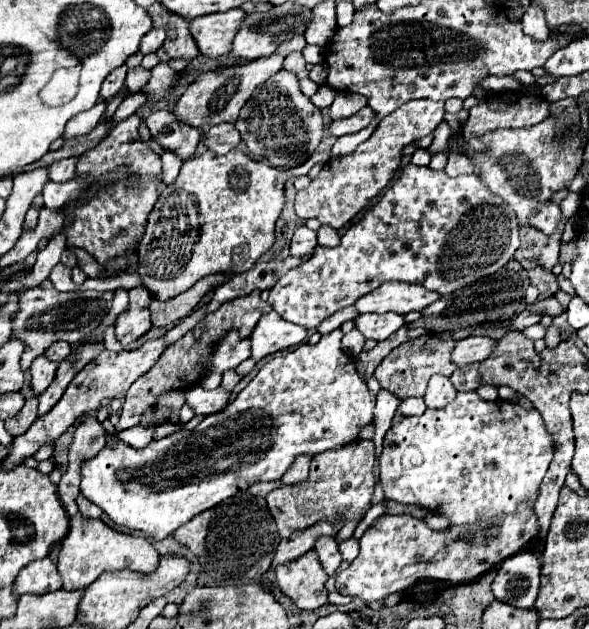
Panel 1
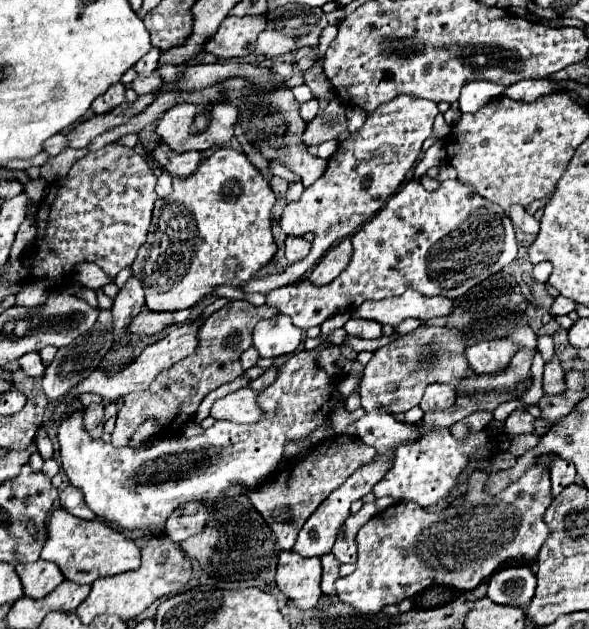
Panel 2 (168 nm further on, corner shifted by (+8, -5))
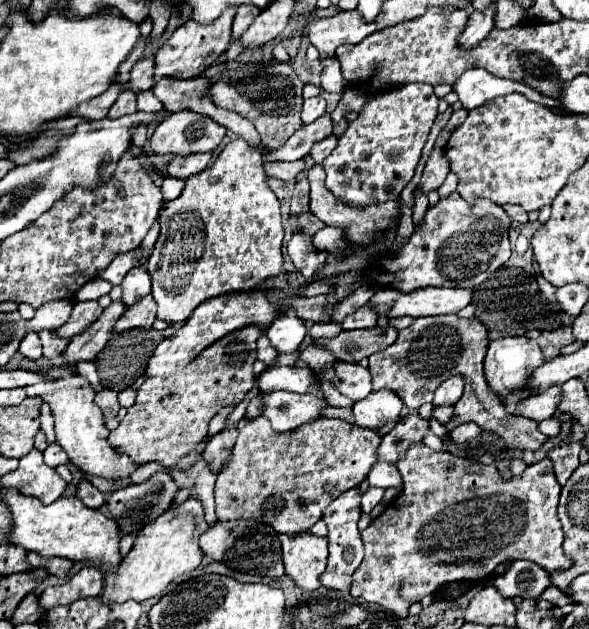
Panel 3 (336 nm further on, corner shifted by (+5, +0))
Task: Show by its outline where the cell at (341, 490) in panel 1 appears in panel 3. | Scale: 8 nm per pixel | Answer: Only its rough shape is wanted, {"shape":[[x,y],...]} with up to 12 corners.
{"shape":[[241,420],[217,520],[289,536],[359,486],[381,434]]}

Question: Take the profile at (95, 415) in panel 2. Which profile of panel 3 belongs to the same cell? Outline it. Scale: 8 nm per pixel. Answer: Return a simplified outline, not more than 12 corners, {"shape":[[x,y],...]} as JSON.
{"shape":[[101,390],[95,404],[105,420],[117,416],[119,400],[115,390]]}

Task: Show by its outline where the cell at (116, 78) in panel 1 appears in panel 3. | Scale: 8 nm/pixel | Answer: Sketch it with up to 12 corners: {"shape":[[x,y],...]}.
{"shape":[[123,90],[109,110],[109,118],[137,112],[137,96]]}

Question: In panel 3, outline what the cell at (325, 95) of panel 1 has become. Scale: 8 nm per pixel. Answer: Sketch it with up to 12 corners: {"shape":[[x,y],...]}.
{"shape":[[323,96],[307,98],[303,102],[301,120],[311,124],[325,114]]}

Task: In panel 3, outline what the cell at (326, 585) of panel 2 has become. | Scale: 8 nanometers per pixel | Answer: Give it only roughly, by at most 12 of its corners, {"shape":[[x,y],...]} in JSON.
{"shape":[[361,490],[323,510],[329,562],[319,580],[349,592],[363,560]]}

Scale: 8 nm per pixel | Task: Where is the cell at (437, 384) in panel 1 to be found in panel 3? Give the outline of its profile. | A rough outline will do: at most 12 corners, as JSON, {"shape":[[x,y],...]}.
{"shape":[[453,376],[435,390],[435,406],[457,404],[463,376]]}

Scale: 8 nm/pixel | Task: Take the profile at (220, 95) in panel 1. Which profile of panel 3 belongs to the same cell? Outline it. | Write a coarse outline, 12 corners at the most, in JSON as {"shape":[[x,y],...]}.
{"shape":[[189,110],[165,116],[149,146],[159,156],[215,150],[225,128]]}

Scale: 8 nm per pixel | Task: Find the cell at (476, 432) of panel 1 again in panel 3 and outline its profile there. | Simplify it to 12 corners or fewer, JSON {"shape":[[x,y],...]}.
{"shape":[[375,390],[353,404],[359,426],[377,428],[397,420],[401,398]]}

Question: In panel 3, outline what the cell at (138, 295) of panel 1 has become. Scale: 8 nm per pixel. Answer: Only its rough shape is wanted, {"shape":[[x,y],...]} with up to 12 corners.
{"shape":[[145,264],[125,274],[123,302],[133,302],[151,292],[151,278]]}

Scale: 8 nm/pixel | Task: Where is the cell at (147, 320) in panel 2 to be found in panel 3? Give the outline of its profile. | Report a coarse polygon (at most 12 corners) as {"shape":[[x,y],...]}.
{"shape":[[145,296],[125,310],[113,330],[149,328],[157,304]]}

